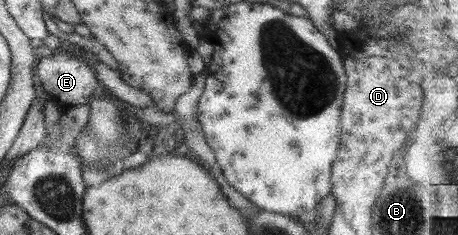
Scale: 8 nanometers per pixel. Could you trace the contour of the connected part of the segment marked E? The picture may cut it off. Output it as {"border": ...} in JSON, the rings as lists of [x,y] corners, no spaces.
{"border":[[[55,52],[52,57],[36,57],[35,71],[43,90],[63,109],[89,103],[91,93],[99,85],[94,71],[77,58]]]}

